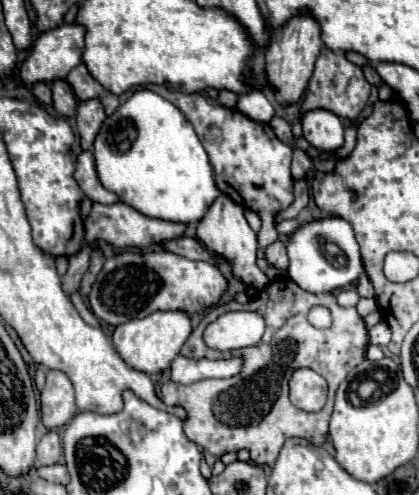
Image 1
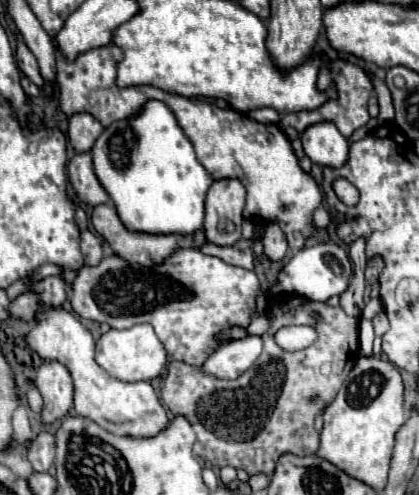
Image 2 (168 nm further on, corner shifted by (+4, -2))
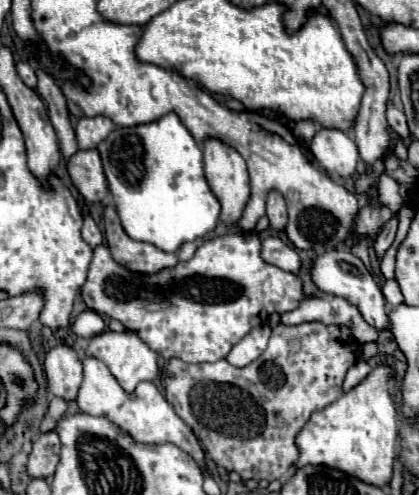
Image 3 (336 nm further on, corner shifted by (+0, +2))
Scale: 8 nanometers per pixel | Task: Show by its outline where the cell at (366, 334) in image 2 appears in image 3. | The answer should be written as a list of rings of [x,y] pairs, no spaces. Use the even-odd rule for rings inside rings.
[[[332,249],[324,255],[320,255],[318,259],[314,259],[314,267],[312,267],[312,279],[314,283],[326,291],[326,293],[332,293],[332,295],[338,295],[342,299],[346,299],[348,303],[356,305],[358,311],[362,313],[364,321],[368,325],[372,325],[374,329],[378,331],[386,331],[390,327],[390,319],[388,319],[388,313],[386,313],[386,299],[382,295],[382,289],[378,283],[374,283],[370,271],[364,267],[364,263],[354,257],[352,253],[348,251],[338,251],[338,249]]]

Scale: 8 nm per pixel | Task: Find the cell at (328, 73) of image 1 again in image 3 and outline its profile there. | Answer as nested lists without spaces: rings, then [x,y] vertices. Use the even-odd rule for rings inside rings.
[[[298,121],[298,123],[294,125],[292,133],[296,135],[296,139],[310,143],[310,141],[312,141],[312,137],[316,135],[316,125],[314,125],[312,121]]]

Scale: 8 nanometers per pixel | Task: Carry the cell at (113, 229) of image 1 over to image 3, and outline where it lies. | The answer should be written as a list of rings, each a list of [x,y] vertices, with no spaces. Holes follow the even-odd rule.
[[[108,205],[104,209],[104,229],[106,229],[108,249],[112,251],[112,257],[116,259],[116,263],[120,263],[122,267],[128,267],[128,271],[132,273],[154,275],[178,263],[174,253],[164,253],[152,245],[130,239],[120,225],[114,205]]]

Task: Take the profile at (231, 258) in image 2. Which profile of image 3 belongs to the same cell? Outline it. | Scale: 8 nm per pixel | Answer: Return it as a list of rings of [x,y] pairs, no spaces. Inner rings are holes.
[[[272,235],[262,241],[262,259],[284,271],[292,271],[292,273],[300,271],[300,267],[302,267],[302,259],[300,259],[296,247],[282,241],[280,237],[272,237]]]

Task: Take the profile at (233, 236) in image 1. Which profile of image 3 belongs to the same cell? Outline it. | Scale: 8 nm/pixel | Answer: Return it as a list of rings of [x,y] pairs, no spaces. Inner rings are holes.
[[[214,137],[204,139],[204,149],[202,151],[204,151],[204,173],[206,173],[206,179],[208,179],[208,185],[212,187],[214,195],[220,199],[220,205],[222,205],[220,221],[226,223],[228,227],[234,227],[236,221],[240,219],[242,209],[244,209],[244,205],[248,201],[248,195],[250,195],[246,161],[242,159],[242,155],[234,147],[226,145],[224,141],[214,139]]]

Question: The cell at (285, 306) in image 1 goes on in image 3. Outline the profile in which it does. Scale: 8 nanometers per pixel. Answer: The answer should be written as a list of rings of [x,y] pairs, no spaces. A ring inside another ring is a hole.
[[[302,323],[296,327],[278,325],[272,329],[264,353],[248,363],[248,367],[232,367],[226,359],[216,363],[184,363],[172,359],[166,367],[166,401],[174,407],[178,417],[196,433],[204,451],[212,461],[226,471],[236,471],[242,479],[286,479],[292,463],[298,459],[294,443],[296,433],[306,425],[314,411],[324,409],[344,395],[342,383],[350,365],[358,361],[358,345],[348,327]]]

